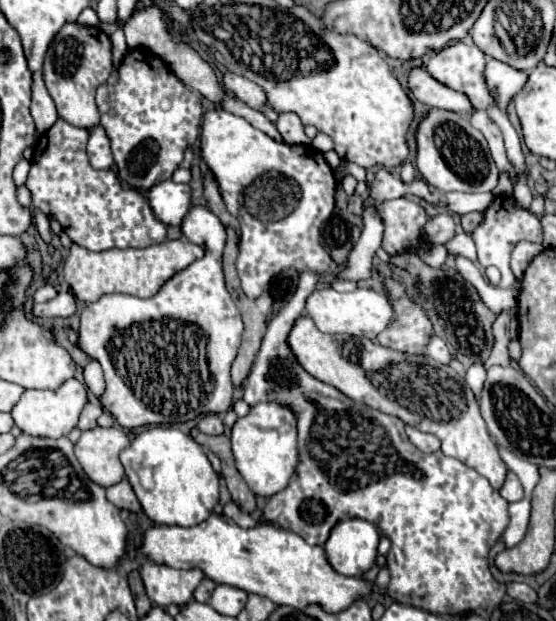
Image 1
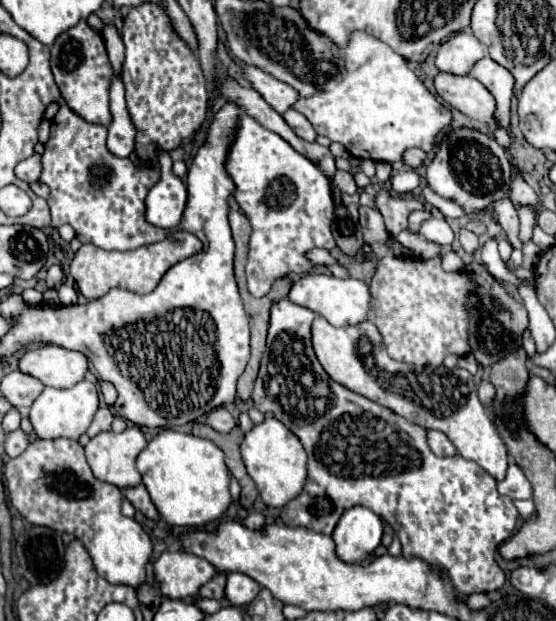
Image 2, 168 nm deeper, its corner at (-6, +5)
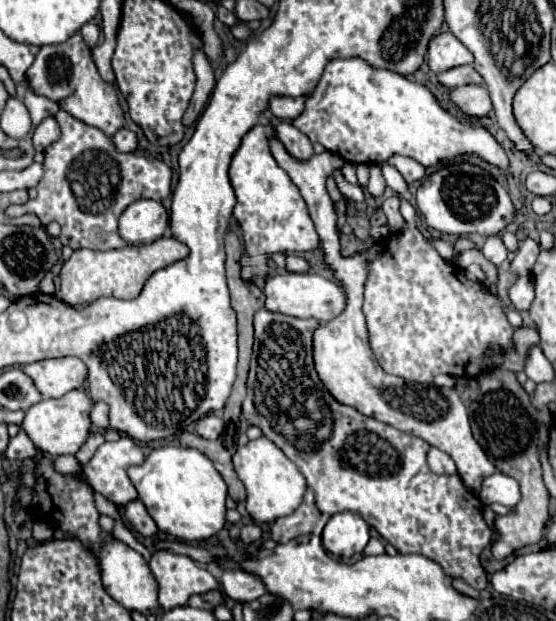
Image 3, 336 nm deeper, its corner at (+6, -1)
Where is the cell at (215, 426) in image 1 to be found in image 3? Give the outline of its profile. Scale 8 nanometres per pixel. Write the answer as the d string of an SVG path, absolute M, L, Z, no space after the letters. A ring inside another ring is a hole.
M210 414L210 416L204 416L196 422L196 430L194 430L198 436L206 438L206 440L216 440L222 432L224 432L224 420Z

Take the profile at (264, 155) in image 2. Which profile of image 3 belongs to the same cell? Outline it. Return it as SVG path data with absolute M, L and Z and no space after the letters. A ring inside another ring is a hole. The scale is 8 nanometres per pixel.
M262 124L254 126L244 136L242 146L234 154L230 164L230 182L238 200L234 206L234 218L238 220L248 246L246 256L242 258L244 280L266 278L268 260L276 252L306 252L318 246L320 240L306 204L290 176L276 164L268 138L262 136Z

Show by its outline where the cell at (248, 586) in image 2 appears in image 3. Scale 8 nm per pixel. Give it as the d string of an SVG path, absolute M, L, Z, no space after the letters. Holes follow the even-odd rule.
M226 568L222 574L222 590L234 602L250 602L266 594L266 586L260 576L242 568Z

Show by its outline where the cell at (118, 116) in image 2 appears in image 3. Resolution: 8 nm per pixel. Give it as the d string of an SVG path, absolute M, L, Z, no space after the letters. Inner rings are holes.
M128 128L118 130L118 132L112 136L112 140L114 140L118 152L134 152L134 150L138 148L138 136L136 136L132 130L128 130Z

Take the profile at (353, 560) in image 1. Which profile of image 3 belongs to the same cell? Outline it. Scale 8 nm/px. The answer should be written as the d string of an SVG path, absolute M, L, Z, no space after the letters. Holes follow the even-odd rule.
M340 512L334 514L322 532L322 544L334 556L350 558L356 552L362 552L370 538L370 526L360 514Z

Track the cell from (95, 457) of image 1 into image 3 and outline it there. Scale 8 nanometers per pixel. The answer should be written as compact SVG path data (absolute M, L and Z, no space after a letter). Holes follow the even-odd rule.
M122 436L118 442L104 442L96 454L92 456L92 460L84 466L84 474L88 476L90 486L100 492L104 498L108 498L112 504L116 506L126 506L128 502L138 498L138 492L134 488L134 484L130 482L126 470L130 466L138 466L144 462L145 455L142 448L130 438L130 436Z

